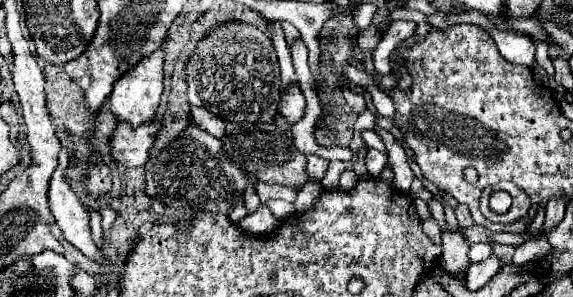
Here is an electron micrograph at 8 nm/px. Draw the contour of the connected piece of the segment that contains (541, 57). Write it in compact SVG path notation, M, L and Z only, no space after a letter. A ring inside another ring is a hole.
M527 34L527 35L532 40L534 40L534 42L536 43L536 53L535 53L536 62L538 63L538 65L540 65L546 71L546 73L550 77L553 77L555 71L554 71L552 61L550 60L549 55L548 55L547 44L539 39L537 39L532 34Z

